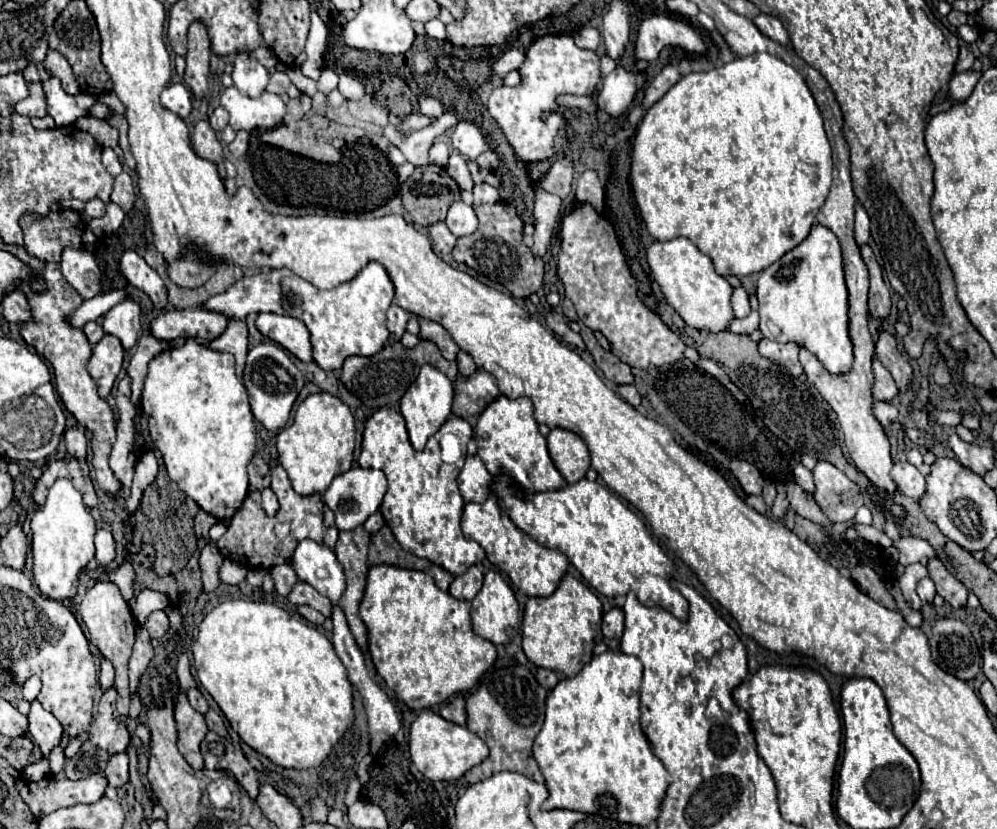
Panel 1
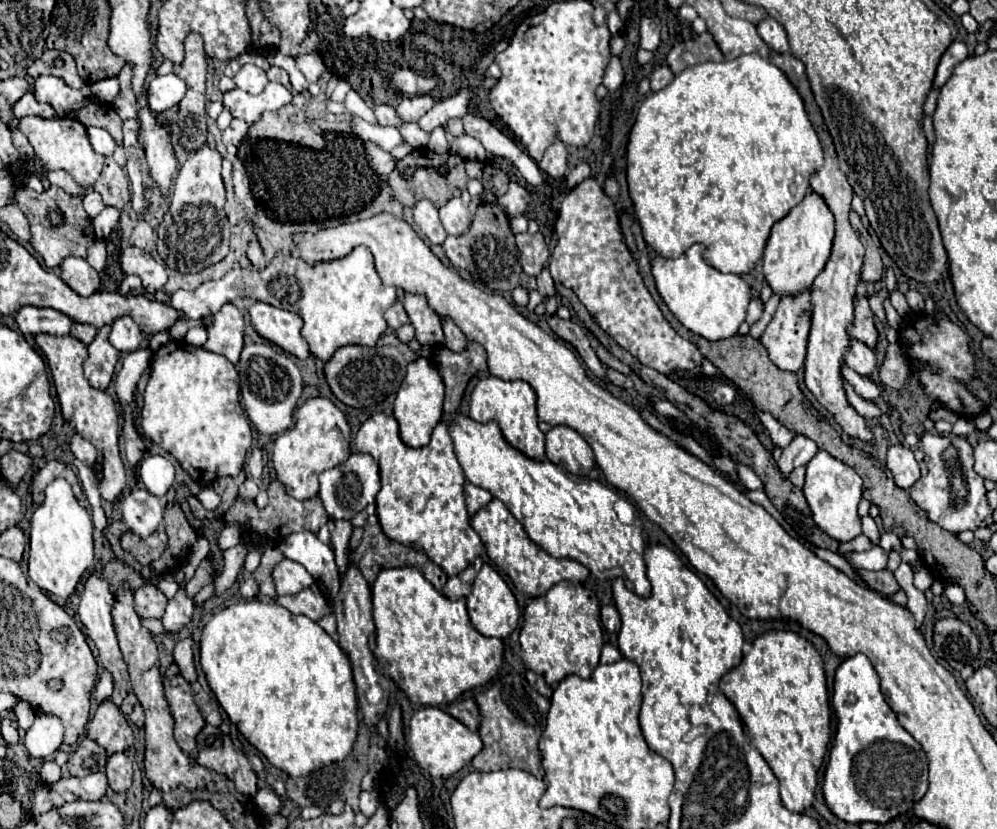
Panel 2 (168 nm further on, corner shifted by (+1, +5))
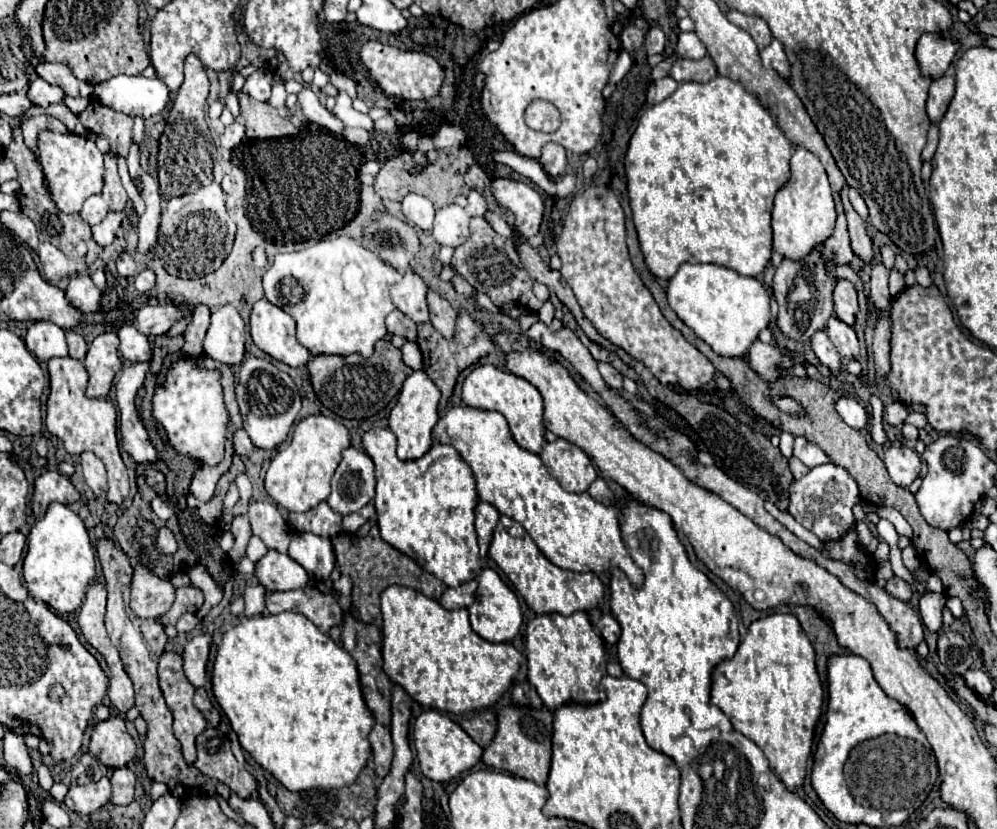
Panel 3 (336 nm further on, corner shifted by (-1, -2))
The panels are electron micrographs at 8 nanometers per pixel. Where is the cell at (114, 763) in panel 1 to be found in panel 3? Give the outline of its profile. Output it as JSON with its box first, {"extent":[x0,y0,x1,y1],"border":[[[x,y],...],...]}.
{"extent":[110,767,136,805],"border":[[[118,767],[110,775],[112,783],[112,803],[114,805],[128,805],[135,798],[136,775],[128,767]]]}

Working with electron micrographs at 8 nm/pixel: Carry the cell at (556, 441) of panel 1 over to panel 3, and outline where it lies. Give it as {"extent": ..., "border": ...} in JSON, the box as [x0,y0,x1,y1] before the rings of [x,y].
{"extent":[540,439,598,493],"border":[[[566,439],[546,443],[540,457],[544,465],[550,469],[550,473],[570,493],[586,491],[598,477],[596,467],[588,459],[588,455],[580,447],[568,443]]]}

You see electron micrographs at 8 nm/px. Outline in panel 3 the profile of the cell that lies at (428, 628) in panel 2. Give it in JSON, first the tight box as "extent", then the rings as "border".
{"extent":[380,585,520,713],"border":[[[402,585],[386,587],[380,595],[380,605],[384,617],[382,669],[420,705],[448,713],[468,713],[494,705],[500,699],[500,695],[512,685],[520,667],[520,653],[510,643],[488,643],[486,639],[478,637],[470,627],[466,607],[448,611],[438,601],[426,597],[424,593]]]}

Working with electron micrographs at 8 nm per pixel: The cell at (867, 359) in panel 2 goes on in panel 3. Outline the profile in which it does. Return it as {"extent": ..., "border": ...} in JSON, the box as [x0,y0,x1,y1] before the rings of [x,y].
{"extent":[826,315,860,359],"border":[[[832,315],[828,319],[826,333],[844,359],[860,359],[860,343],[852,327],[848,327],[846,323],[840,323],[840,319]]]}

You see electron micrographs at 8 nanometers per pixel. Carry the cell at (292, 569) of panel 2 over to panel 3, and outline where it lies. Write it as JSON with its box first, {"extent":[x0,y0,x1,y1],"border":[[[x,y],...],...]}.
{"extent":[256,551,310,593],"border":[[[268,551],[268,555],[256,563],[256,577],[272,593],[302,589],[310,581],[302,565],[278,551]]]}

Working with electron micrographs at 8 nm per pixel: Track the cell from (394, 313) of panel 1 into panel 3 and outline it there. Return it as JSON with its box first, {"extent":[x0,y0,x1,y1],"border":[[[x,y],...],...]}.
{"extent":[386,309,418,341],"border":[[[394,309],[388,317],[386,317],[386,327],[390,335],[402,335],[408,341],[416,341],[418,339],[418,331],[416,331],[416,323],[412,323],[412,319],[408,319],[404,313],[400,313],[398,309]]]}

